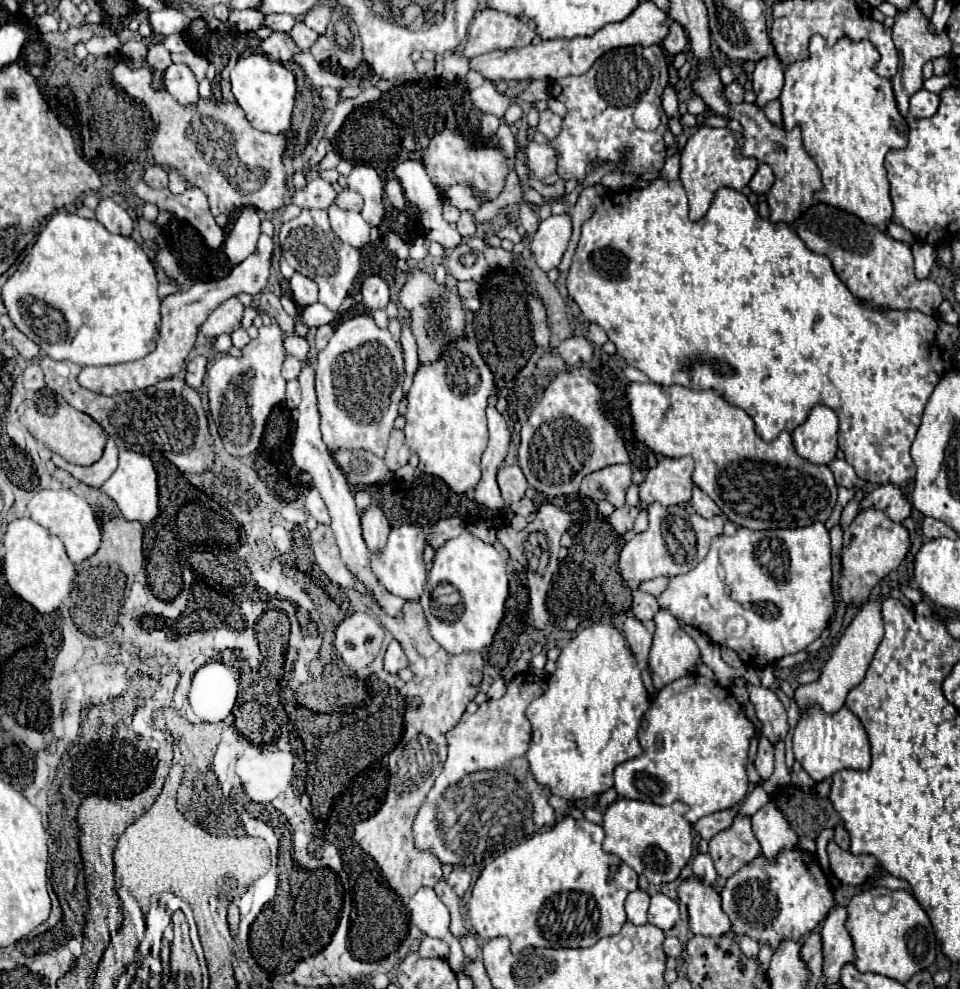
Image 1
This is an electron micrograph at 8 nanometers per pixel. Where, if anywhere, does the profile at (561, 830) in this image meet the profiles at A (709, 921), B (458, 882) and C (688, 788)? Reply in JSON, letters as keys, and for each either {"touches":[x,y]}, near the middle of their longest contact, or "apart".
{"A":"apart","B":{"touches":[469,888]},"C":"apart"}

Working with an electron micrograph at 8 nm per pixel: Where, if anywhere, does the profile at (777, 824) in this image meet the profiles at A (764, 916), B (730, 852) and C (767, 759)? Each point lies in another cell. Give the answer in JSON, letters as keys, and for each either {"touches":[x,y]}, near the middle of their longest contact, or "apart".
{"A":{"touches":[777,852]},"B":{"touches":[755,835]},"C":"apart"}

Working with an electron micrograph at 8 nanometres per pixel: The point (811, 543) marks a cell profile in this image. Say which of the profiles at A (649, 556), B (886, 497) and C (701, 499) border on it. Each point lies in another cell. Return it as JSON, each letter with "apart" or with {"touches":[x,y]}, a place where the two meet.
{"A":{"touches":[700,561]},"B":"apart","C":"apart"}

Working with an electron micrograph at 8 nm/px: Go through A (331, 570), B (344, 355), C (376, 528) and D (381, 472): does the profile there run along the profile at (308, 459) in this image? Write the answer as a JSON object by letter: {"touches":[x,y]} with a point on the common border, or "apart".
{"A":{"touches":[339,554]},"B":{"touches":[319,412]},"C":{"touches":[362,534]},"D":{"touches":[342,472]}}

